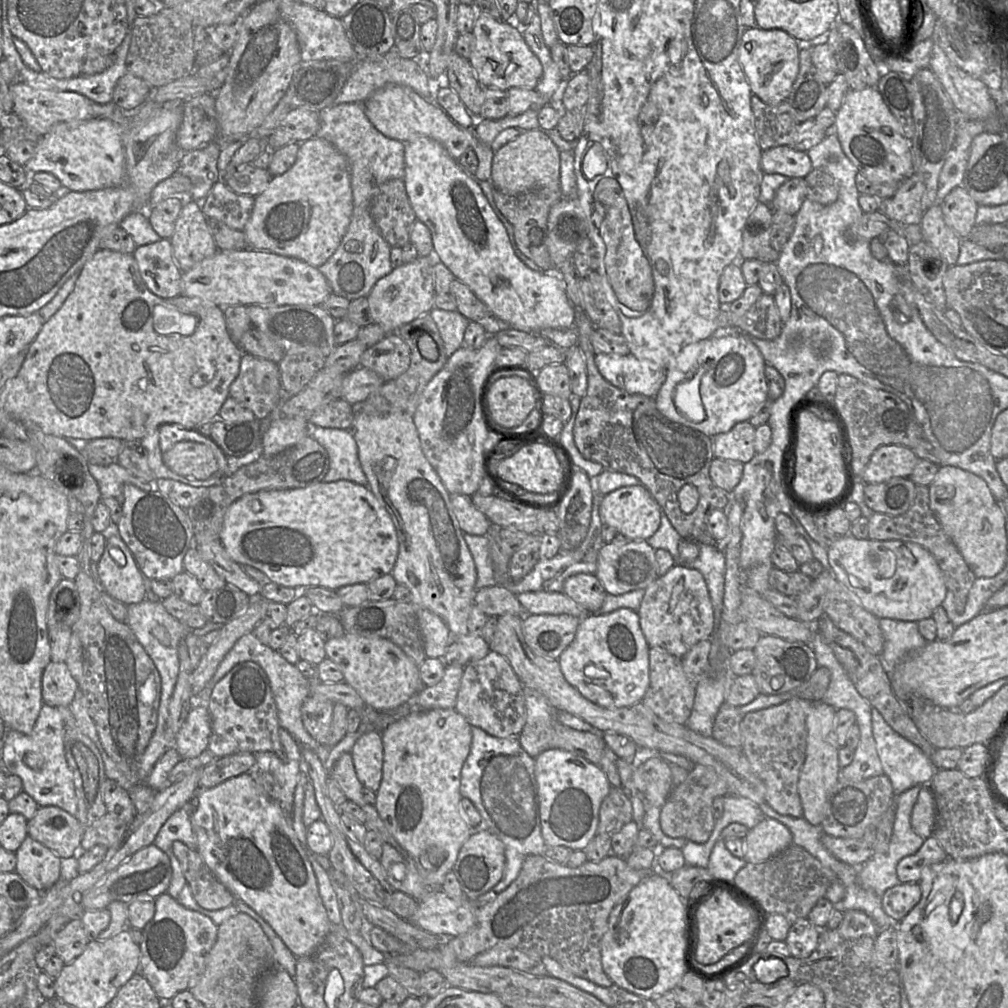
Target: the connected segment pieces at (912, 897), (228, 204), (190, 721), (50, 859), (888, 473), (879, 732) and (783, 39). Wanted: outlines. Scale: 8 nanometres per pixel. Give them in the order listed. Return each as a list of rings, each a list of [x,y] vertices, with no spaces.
[[[899,883],[883,893],[882,907],[889,917],[899,922],[920,901],[921,896],[921,887],[918,883]]]
[[[222,180],[201,201],[201,209],[208,219],[219,220],[236,230],[244,229],[253,205],[253,196],[234,192]]]
[[[193,706],[175,740],[175,748],[182,759],[195,758],[208,750],[212,725],[207,707]]]
[[[27,836],[15,852],[15,872],[39,892],[54,886],[61,877],[61,859]]]
[[[902,445],[881,446],[871,456],[862,481],[874,484],[892,478],[909,478],[919,459],[912,448]]]
[[[872,709],[872,733],[876,750],[883,769],[892,784],[896,796],[914,786],[928,785],[934,777],[936,767],[933,762],[916,745],[896,733],[883,719],[881,714]]]
[[[747,28],[739,47],[739,63],[752,94],[769,105],[786,101],[798,74],[799,51],[797,40],[781,29]]]

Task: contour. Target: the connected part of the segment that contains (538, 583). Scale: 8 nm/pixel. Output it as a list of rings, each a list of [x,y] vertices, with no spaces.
[[[591,478],[591,486],[593,491],[593,504],[591,510],[591,520],[588,527],[587,534],[583,541],[573,550],[562,551],[550,559],[540,559],[534,568],[525,575],[521,580],[508,580],[501,584],[506,589],[515,595],[523,592],[562,592],[564,581],[576,574],[595,574],[597,569],[597,558],[601,547],[605,544],[602,539],[602,527],[604,523],[600,517],[599,506],[601,495],[596,489],[596,480]]]

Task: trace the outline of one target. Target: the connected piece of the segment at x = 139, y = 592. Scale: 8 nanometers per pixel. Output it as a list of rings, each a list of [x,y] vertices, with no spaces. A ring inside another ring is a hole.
[[[111,525],[102,533],[106,538],[106,545],[103,555],[97,563],[100,588],[126,606],[141,603],[146,599],[148,579],[138,568],[133,554],[121,539],[116,525]],[[111,547],[122,550],[126,558],[124,566],[120,566],[116,562]]]

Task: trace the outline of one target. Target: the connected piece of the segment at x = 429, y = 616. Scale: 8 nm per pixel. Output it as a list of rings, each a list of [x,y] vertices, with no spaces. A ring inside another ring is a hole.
[[[417,608],[416,616],[426,656],[442,659],[452,640],[449,627],[439,615],[428,609]]]

